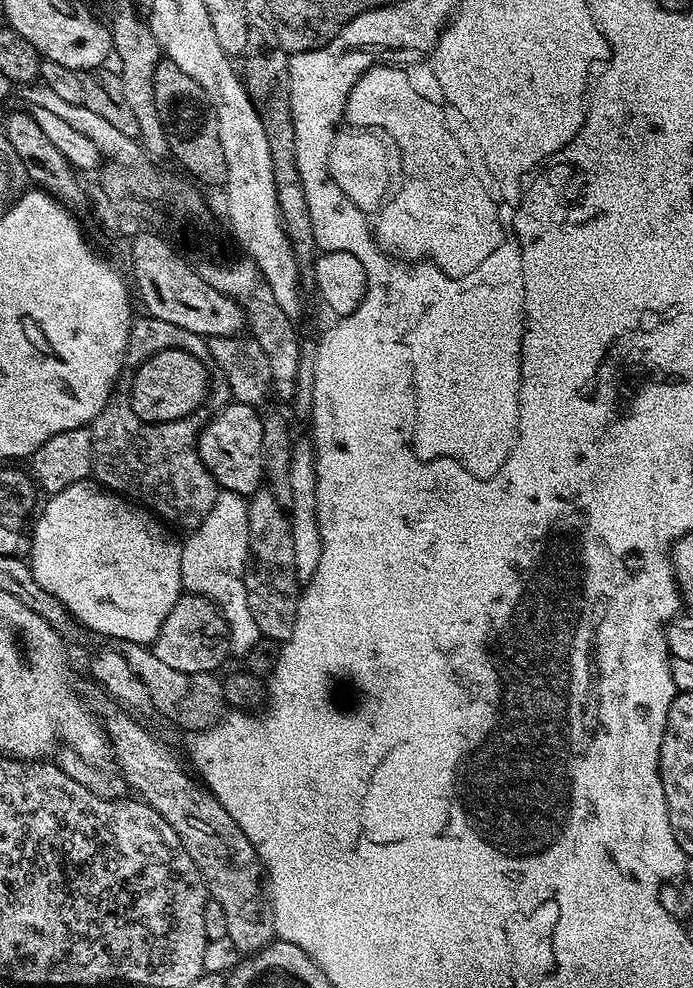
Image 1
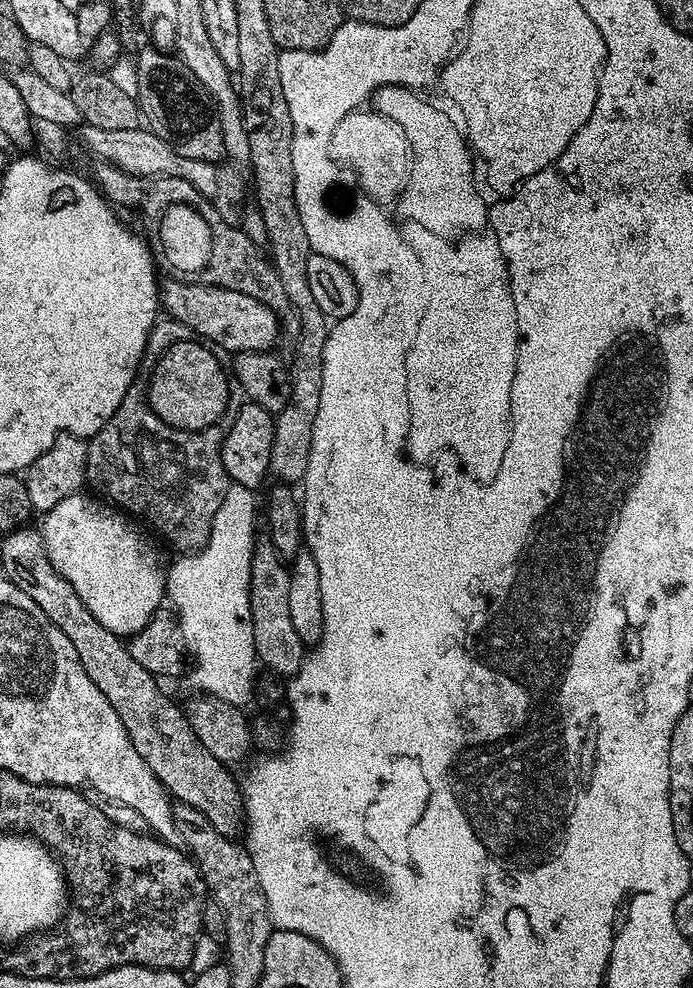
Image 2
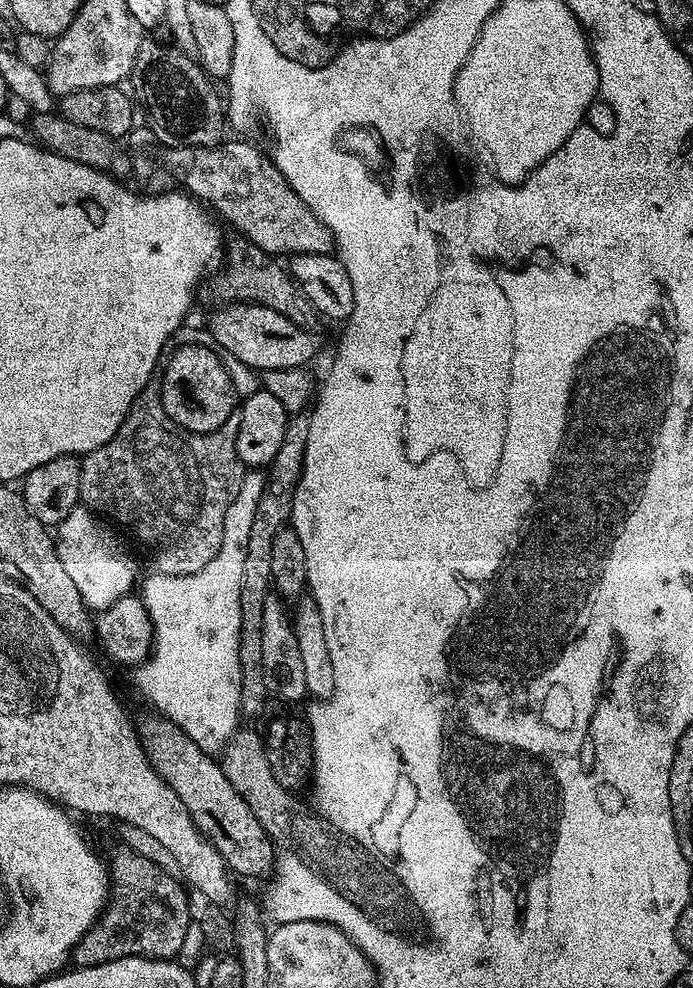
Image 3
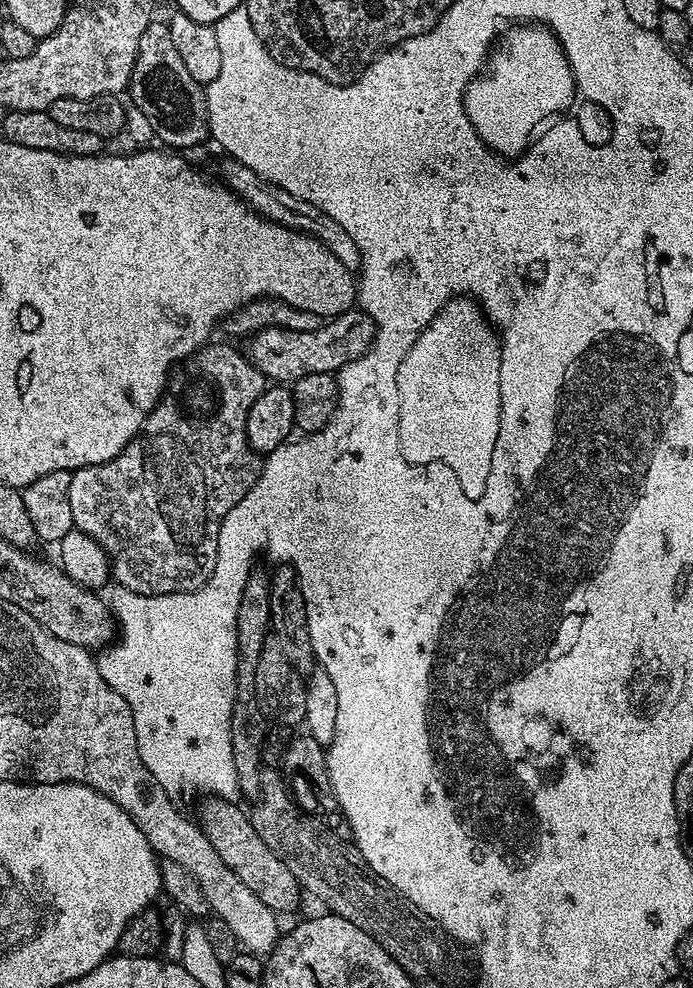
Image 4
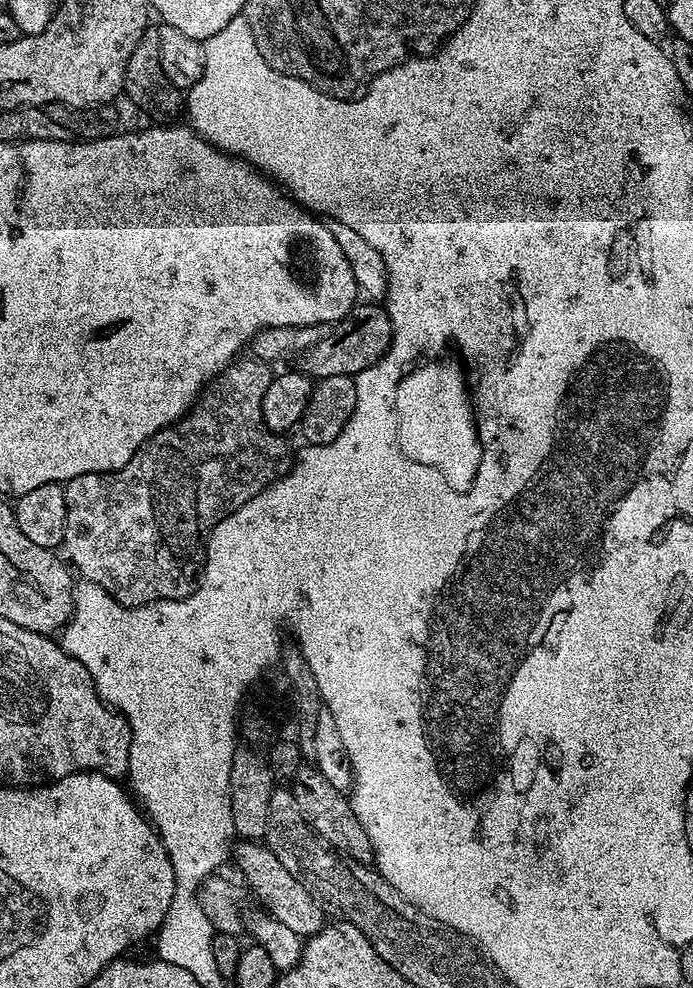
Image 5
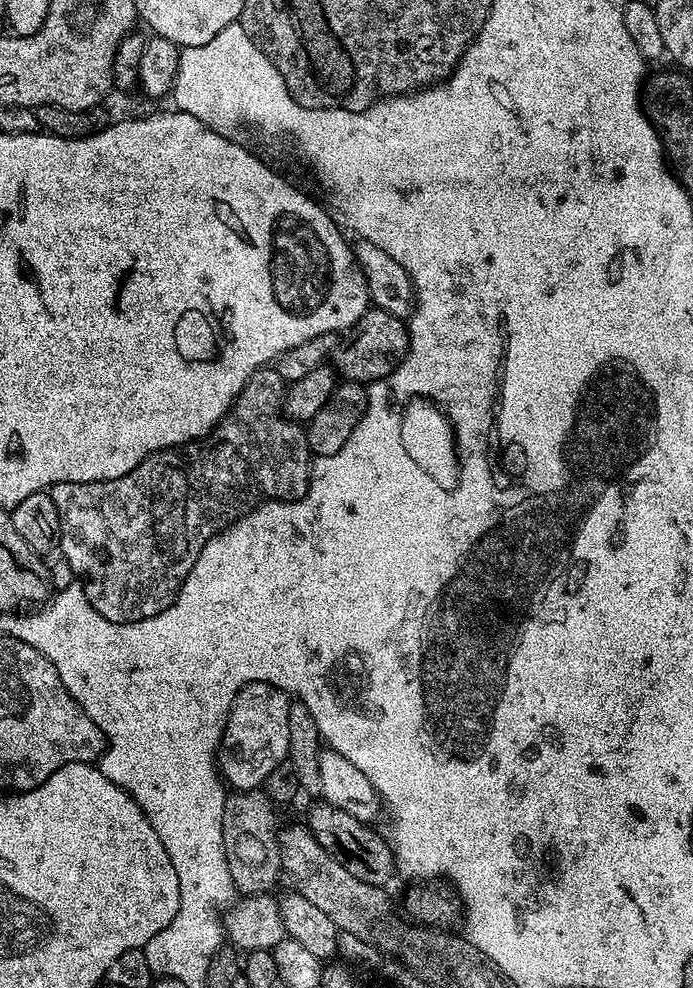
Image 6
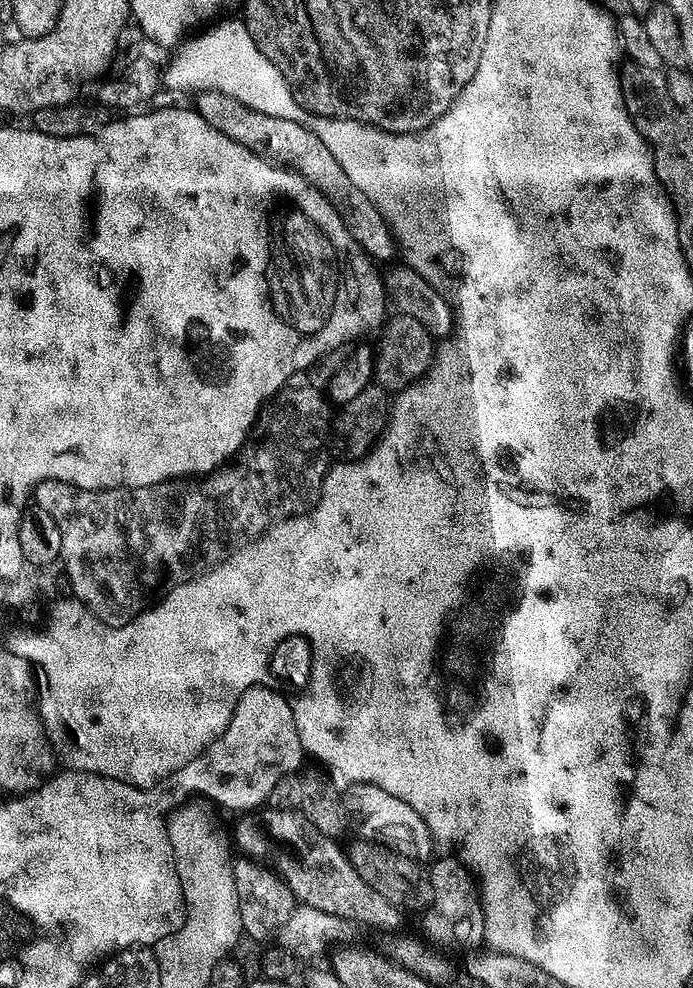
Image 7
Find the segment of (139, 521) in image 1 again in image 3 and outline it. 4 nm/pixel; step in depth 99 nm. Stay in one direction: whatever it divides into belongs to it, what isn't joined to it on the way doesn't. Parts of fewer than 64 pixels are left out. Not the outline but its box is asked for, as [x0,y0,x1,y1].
[54,506,136,609]

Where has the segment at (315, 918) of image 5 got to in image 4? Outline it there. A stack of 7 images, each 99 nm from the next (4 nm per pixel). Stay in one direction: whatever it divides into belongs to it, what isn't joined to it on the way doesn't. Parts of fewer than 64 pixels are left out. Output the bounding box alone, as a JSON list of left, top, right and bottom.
[198,794,302,914]

